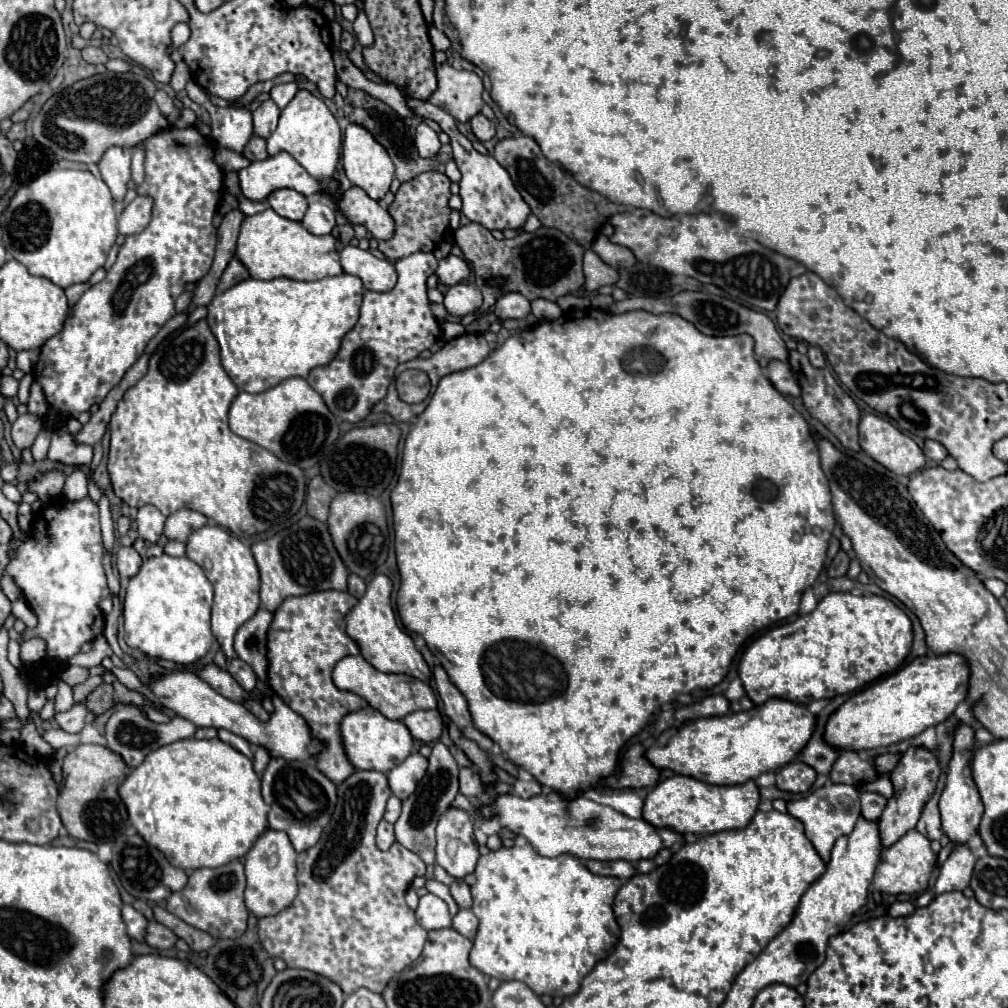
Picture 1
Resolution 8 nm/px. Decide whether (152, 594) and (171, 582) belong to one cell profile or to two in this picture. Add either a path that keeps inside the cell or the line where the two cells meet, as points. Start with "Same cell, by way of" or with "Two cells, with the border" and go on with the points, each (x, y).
Same cell, by way of (164, 593)

